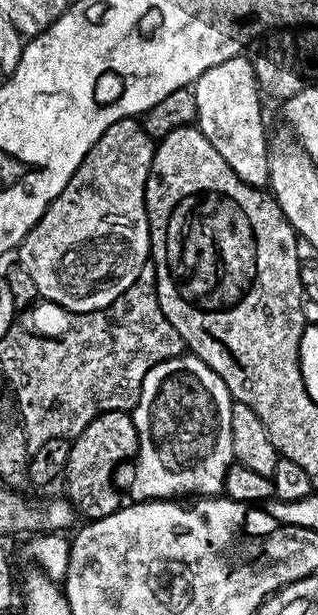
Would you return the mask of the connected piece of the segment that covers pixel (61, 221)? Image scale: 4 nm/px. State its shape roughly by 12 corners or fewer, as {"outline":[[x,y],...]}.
{"outline":[[125,117],[16,250],[39,298],[108,307],[151,260],[156,141]]}

